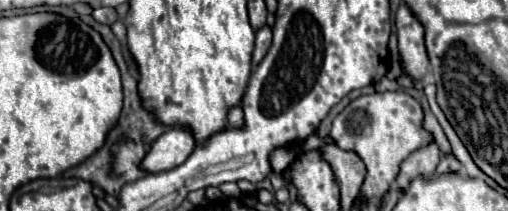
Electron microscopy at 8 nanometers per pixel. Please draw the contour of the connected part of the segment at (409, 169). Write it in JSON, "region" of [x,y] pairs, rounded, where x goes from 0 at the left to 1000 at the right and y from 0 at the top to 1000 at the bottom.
{"region":[[[848,682],[841,701],[829,701],[829,711],[813,720],[789,777],[789,815],[781,834],[781,882],[797,910],[813,844],[821,844],[821,834],[848,844],[848,834],[856,834],[860,777],[864,777],[864,701],[860,701],[860,682]]]}

